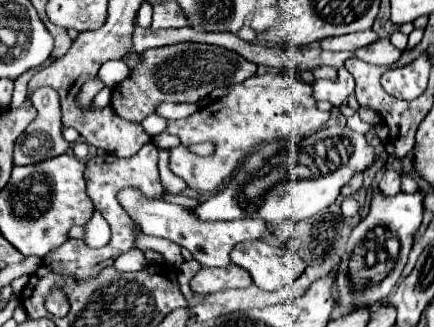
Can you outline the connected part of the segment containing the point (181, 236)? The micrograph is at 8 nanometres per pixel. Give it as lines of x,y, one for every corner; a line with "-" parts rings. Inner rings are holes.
126,188
120,192
120,204
128,210
128,214
136,220
136,224
142,228
144,234
166,238
170,242
176,242
178,246
186,248
192,252
194,260
198,260
206,268
222,268
230,264
230,252
236,244
248,242
248,240
264,240
270,230
268,224
260,218
254,220
230,220
230,222
200,222
196,218
194,210
170,204
166,200
152,200
148,202
146,196
142,196
140,190
136,188

